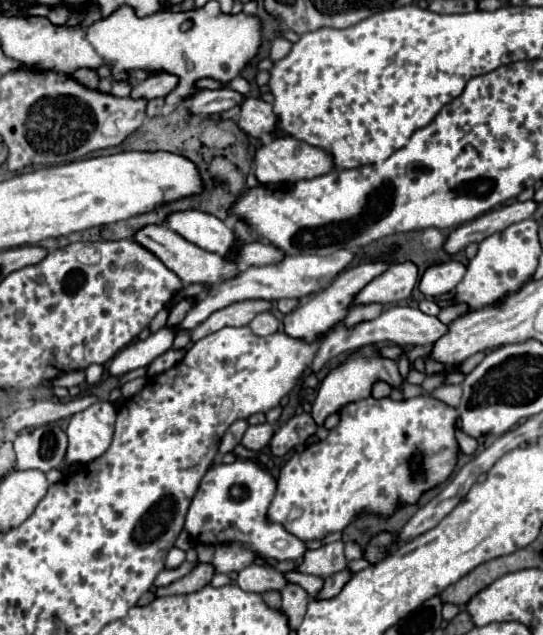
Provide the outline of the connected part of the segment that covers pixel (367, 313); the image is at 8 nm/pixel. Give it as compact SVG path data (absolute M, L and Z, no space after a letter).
M369 303L369 305L355 305L347 319L345 319L345 327L353 327L355 323L363 321L363 319L375 319L375 315L379 315L383 311L381 303Z

